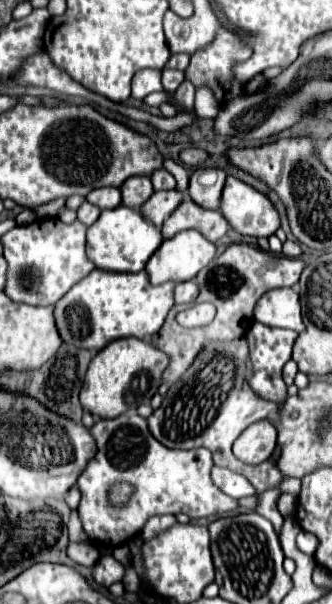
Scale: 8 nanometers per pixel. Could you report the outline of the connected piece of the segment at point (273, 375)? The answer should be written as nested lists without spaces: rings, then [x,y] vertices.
[[[253,322],[247,330],[247,344],[249,344],[249,360],[253,366],[253,376],[249,380],[251,390],[269,402],[275,402],[277,406],[281,406],[287,398],[287,386],[281,378],[281,370],[285,366],[285,362],[291,358],[291,346],[297,338],[297,332],[293,330],[281,330],[281,328],[269,328],[265,324]]]

